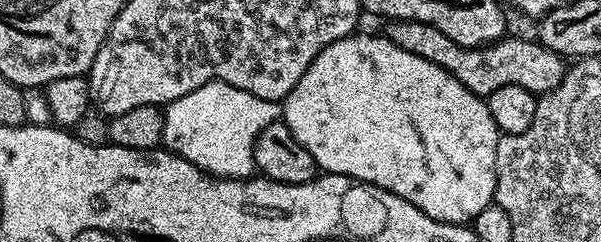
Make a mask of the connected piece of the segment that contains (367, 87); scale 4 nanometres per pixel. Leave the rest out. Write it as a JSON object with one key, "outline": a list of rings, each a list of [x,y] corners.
{"outline":[[[382,34],[346,35],[341,41],[335,41],[325,49],[321,49],[313,65],[309,65],[309,69],[305,69],[305,73],[301,75],[301,81],[297,81],[295,88],[287,94],[286,99],[282,100],[281,119],[291,130],[293,137],[297,137],[297,141],[301,141],[305,149],[309,149],[316,168],[320,172],[329,175],[344,175],[350,179],[385,189],[409,201],[409,205],[417,205],[421,213],[433,217],[439,223],[470,224],[477,217],[477,213],[481,213],[481,209],[488,207],[494,200],[495,162],[501,133],[489,113],[486,98],[474,95],[472,91],[465,89],[465,85],[461,85],[451,73],[441,69],[439,65],[433,65],[431,61],[425,61],[425,57],[417,57],[417,53],[405,53],[405,49],[393,45],[393,41],[389,41]]]}

